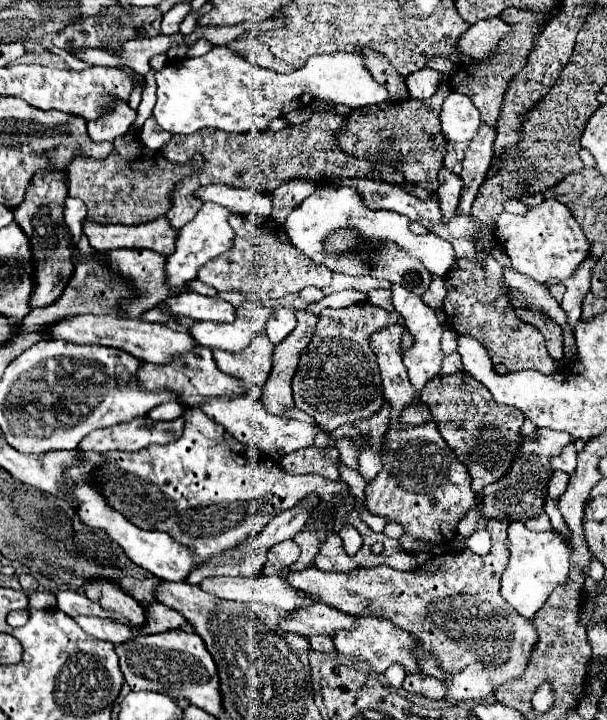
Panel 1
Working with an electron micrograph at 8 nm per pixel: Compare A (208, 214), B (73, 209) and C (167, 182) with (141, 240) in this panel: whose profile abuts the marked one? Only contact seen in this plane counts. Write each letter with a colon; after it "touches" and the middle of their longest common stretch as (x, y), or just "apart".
A: touches (174, 244)
B: touches (81, 225)
C: touches (123, 224)

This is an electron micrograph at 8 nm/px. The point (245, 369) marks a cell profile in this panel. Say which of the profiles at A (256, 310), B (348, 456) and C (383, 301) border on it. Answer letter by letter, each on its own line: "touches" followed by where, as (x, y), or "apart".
A: touches (239, 351)
B: apart
C: apart

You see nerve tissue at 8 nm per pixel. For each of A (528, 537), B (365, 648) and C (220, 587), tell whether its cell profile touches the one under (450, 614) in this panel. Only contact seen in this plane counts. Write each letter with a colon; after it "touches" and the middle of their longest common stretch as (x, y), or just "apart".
A: touches (501, 593)
B: touches (399, 628)
C: touches (298, 590)

